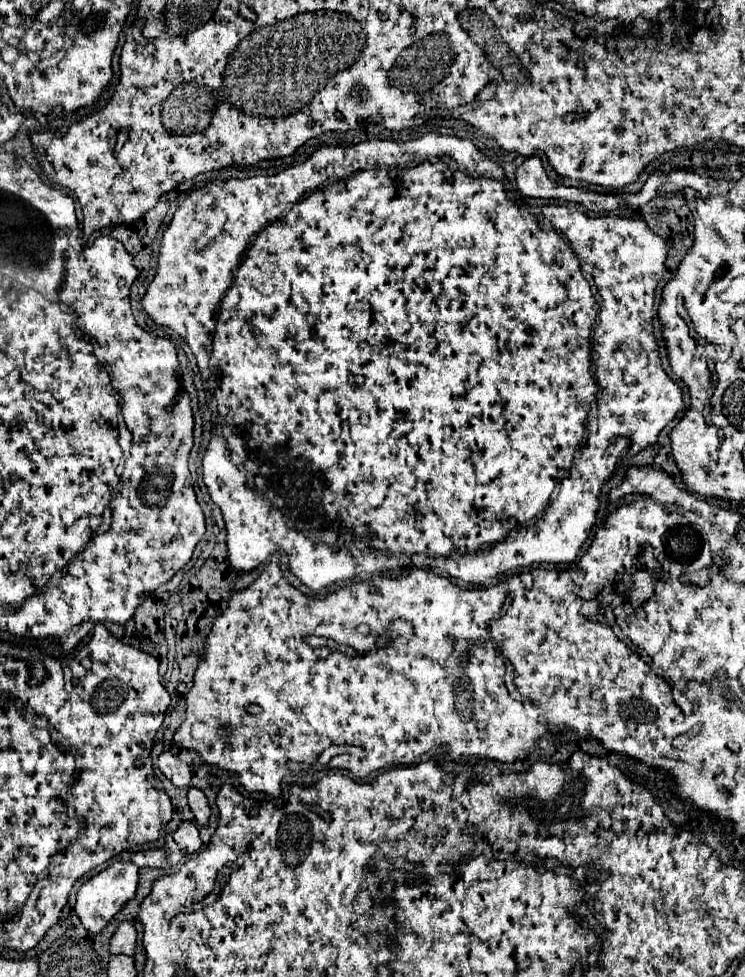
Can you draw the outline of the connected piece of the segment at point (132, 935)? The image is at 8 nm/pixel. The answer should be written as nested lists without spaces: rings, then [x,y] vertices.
[[[122,922],[112,940],[110,940],[110,952],[112,954],[128,954],[134,956],[136,954],[136,930],[130,922]]]

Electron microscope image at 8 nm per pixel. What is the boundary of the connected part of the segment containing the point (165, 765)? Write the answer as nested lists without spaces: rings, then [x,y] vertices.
[[[164,750],[160,756],[158,756],[158,768],[160,772],[178,788],[184,788],[184,786],[190,786],[190,780],[192,780],[192,772],[190,772],[190,766],[186,762],[182,762],[176,754],[172,754],[170,750]]]

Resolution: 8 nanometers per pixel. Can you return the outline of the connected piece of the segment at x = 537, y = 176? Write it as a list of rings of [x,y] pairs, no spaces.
[[[530,156],[516,170],[516,188],[526,198],[562,198],[568,202],[578,202],[584,208],[594,206],[594,194],[584,192],[580,188],[568,188],[562,184],[554,184],[545,173],[542,160],[538,156]]]

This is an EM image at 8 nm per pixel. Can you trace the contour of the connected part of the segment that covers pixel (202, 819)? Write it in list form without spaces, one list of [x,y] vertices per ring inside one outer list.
[[[190,788],[188,790],[188,804],[190,804],[190,810],[194,814],[196,824],[206,826],[208,820],[210,820],[210,806],[208,806],[208,800],[206,800],[204,792],[198,790],[198,788]]]

